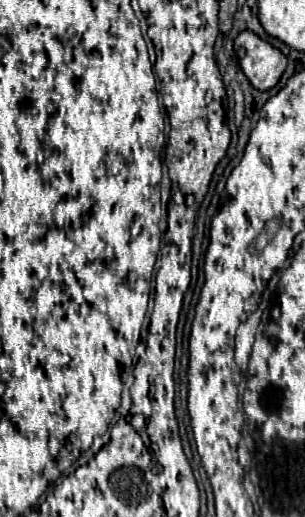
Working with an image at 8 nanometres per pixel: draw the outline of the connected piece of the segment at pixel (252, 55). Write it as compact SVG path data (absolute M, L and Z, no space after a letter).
M254 32L238 34L234 52L242 72L258 90L274 88L286 70L286 56L272 44L260 40Z

